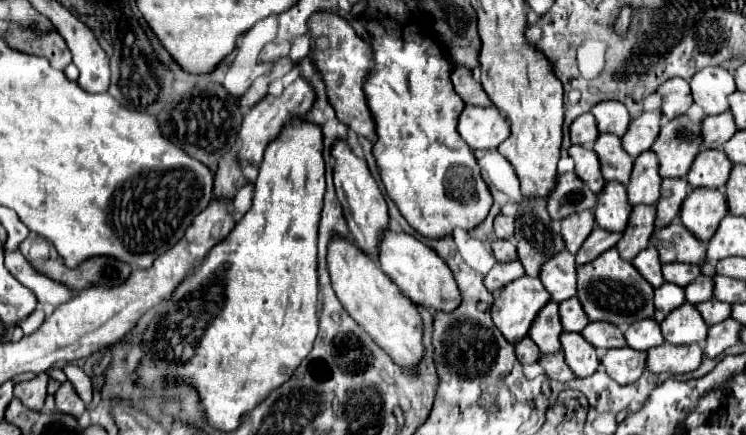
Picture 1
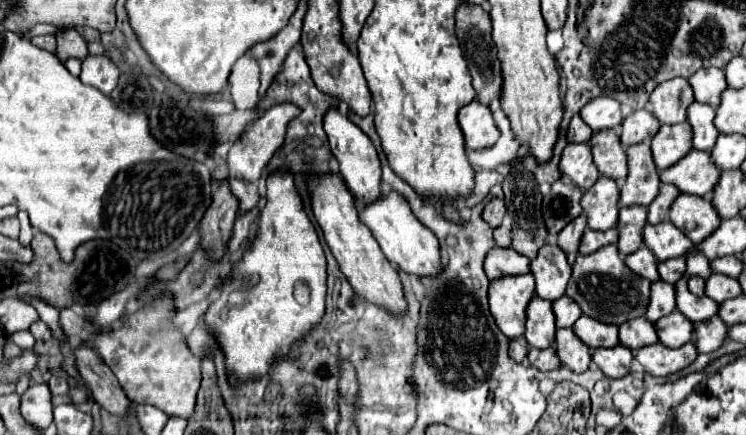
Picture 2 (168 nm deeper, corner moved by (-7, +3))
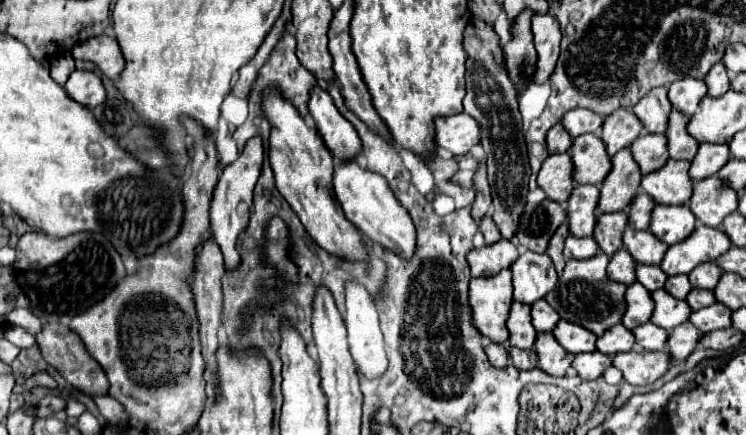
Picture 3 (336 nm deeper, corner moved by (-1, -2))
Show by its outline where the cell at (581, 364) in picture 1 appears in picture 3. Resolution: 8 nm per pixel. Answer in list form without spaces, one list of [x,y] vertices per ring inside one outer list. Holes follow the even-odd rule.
[[[538,332],[534,350],[538,354],[538,368],[550,376],[564,376],[570,366],[570,354],[554,340],[552,332]]]

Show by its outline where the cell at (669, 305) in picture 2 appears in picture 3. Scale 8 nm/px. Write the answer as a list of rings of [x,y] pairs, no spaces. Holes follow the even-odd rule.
[[[642,284],[626,286],[624,298],[626,298],[626,312],[622,316],[622,324],[628,330],[650,322],[650,312],[652,312],[650,294],[646,292],[646,288],[642,288]]]

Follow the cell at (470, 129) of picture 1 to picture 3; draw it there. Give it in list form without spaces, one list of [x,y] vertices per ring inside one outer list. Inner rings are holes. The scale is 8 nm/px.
[[[466,112],[454,116],[438,116],[434,118],[434,128],[434,142],[438,144],[438,148],[444,148],[454,156],[466,154],[474,144],[480,142],[478,122]]]

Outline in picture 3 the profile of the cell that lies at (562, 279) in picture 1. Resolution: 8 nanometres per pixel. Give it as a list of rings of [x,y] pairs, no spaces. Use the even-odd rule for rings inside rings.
[[[524,250],[518,260],[510,266],[512,284],[514,284],[514,300],[522,304],[534,304],[546,296],[546,292],[554,290],[558,280],[554,264],[546,254],[534,254]]]

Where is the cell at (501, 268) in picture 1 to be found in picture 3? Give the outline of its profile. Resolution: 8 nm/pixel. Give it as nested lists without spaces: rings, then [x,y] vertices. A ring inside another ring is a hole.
[[[498,240],[482,248],[472,248],[466,254],[472,276],[494,276],[508,268],[518,258],[518,248],[510,240]]]

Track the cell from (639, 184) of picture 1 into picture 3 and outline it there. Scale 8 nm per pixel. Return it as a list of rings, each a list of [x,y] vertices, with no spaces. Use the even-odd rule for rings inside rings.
[[[620,150],[612,160],[612,170],[600,186],[598,212],[618,212],[624,210],[638,192],[642,180],[640,168],[630,156],[630,150]]]

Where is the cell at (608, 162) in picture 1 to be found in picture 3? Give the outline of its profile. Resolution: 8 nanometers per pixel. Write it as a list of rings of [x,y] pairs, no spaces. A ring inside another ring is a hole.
[[[582,134],[572,140],[572,180],[578,184],[600,184],[610,172],[610,156],[596,134]]]

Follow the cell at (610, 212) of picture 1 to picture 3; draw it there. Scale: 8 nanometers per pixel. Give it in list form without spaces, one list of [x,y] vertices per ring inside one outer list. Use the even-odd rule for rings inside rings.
[[[576,184],[568,198],[568,228],[572,236],[592,236],[596,224],[598,188]]]

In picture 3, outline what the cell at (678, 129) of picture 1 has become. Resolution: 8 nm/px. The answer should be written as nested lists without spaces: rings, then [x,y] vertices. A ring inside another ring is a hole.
[[[640,134],[632,144],[630,144],[630,152],[636,160],[636,164],[640,166],[642,176],[646,176],[646,172],[654,172],[654,168],[660,168],[668,156],[666,156],[666,136],[662,134]]]

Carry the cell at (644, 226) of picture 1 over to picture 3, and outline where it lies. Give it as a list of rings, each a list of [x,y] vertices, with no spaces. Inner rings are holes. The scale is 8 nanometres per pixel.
[[[610,212],[610,214],[598,214],[596,228],[594,228],[594,240],[598,242],[600,250],[608,256],[612,256],[618,248],[622,248],[622,232],[626,228],[626,212]]]

